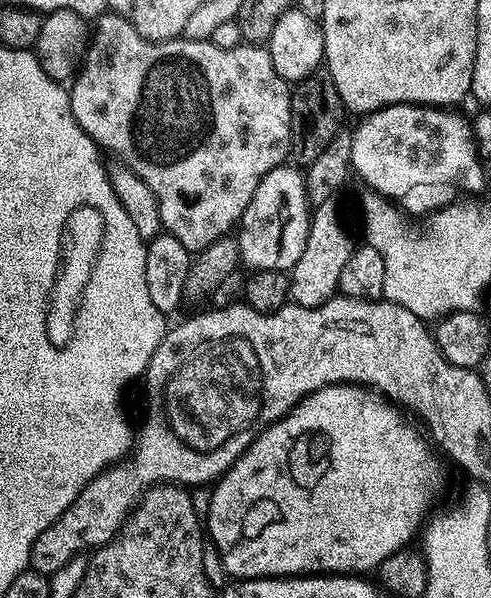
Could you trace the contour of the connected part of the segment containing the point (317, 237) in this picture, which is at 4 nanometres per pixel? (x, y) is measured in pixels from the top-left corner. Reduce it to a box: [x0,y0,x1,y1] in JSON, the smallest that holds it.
[288,199,356,308]

